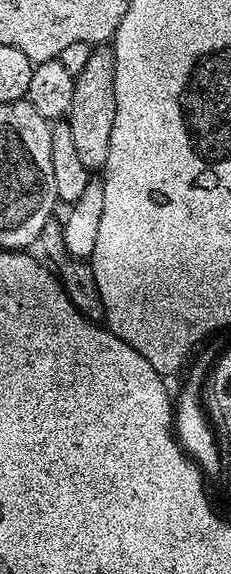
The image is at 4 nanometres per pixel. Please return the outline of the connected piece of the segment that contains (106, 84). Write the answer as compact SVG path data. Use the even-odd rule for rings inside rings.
M99 45L92 48L87 66L76 75L73 105L67 119L77 153L87 170L100 170L108 162L109 138L112 136L116 115L115 52L110 46Z

